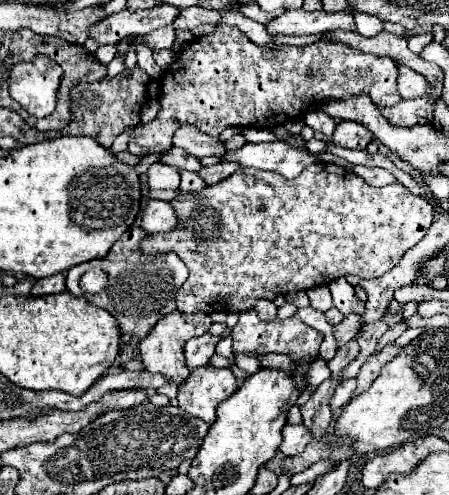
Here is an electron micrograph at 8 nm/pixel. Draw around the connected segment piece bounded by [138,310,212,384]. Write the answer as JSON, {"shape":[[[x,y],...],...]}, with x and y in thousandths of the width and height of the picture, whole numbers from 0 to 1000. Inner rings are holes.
{"shape":[[[401,626],[379,630],[374,638],[365,638],[361,646],[352,646],[352,651],[339,659],[334,675],[321,679],[321,683],[312,687],[312,695],[307,695],[307,707],[312,707],[312,723],[316,723],[321,743],[334,747],[334,752],[356,752],[356,756],[365,756],[365,760],[370,760],[379,772],[388,772],[388,776],[410,772],[414,760],[423,756],[423,747],[419,747],[414,735],[410,735],[405,703],[410,703],[414,687],[423,687],[423,683],[432,683],[432,679],[459,675],[463,663],[468,663],[468,655],[472,655],[472,646],[468,646],[468,638],[454,634],[454,630],[445,630],[445,634],[410,634],[410,630],[401,630]]]}

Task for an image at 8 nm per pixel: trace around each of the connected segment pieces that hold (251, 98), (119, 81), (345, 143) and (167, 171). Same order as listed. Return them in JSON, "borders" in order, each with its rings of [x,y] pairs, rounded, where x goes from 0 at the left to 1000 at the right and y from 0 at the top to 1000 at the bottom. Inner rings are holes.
{"borders":[[[[526,53],[486,57],[486,73],[454,73],[437,77],[414,89],[410,105],[396,121],[383,125],[374,145],[356,154],[356,226],[330,251],[307,251],[294,263],[285,307],[294,311],[325,311],[325,307],[361,307],[383,295],[383,275],[396,255],[437,251],[450,267],[468,275],[490,275],[503,255],[575,255],[575,259],[606,259],[624,251],[624,222],[646,238],[673,238],[686,218],[717,210],[739,200],[775,200],[784,194],[820,190],[824,202],[842,214],[878,214],[895,202],[886,178],[886,133],[864,113],[833,113],[784,101],[780,93],[753,85],[699,85],[690,93],[641,93],[641,89],[610,89],[579,93],[557,85]]],[[[307,133],[294,141],[276,141],[258,154],[258,162],[223,162],[205,170],[178,166],[160,182],[160,251],[134,271],[156,275],[200,275],[232,299],[245,299],[263,267],[285,251],[307,251],[303,226],[325,206],[325,170],[330,149]]],[[[780,242],[753,246],[744,259],[744,275],[739,275],[739,287],[748,295],[797,299],[797,303],[811,303],[824,283],[829,283],[829,271],[797,246],[780,246]]],[[[356,327],[339,331],[330,339],[330,376],[339,384],[396,384],[396,372],[401,372],[401,352],[392,339],[374,339]]]]}

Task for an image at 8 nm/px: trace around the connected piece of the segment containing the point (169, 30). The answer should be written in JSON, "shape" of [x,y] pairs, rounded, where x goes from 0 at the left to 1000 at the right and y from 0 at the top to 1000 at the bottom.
{"shape":[[[365,53],[365,57],[339,61],[334,69],[321,73],[325,89],[330,89],[339,101],[361,101],[361,97],[383,101],[383,97],[388,97],[388,77],[392,77],[392,65],[388,65],[383,53]]]}

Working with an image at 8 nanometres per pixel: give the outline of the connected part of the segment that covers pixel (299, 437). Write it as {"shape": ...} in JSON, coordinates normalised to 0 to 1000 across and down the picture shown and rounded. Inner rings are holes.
{"shape":[[[637,857],[628,877],[633,877],[633,889],[619,909],[637,921],[664,921],[668,913],[677,913],[677,901],[695,889],[695,877],[686,877],[686,865],[677,865],[677,857],[664,857],[664,861]]]}

